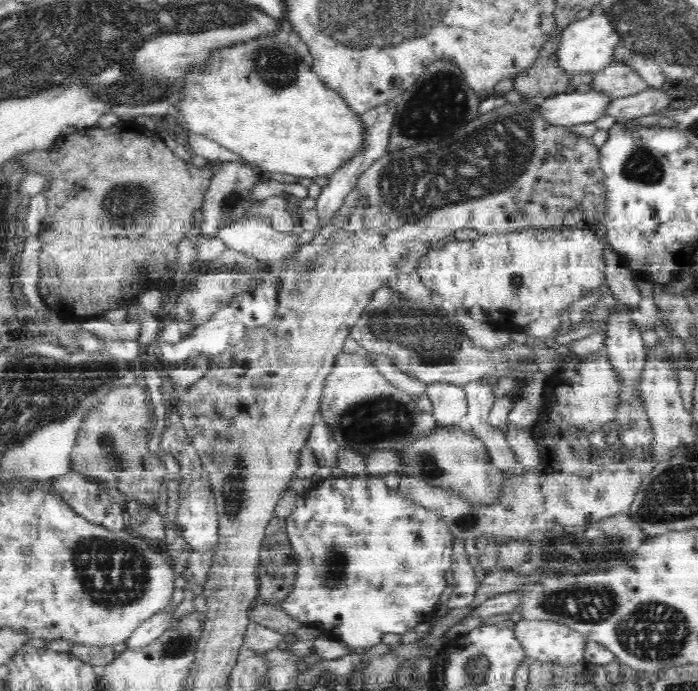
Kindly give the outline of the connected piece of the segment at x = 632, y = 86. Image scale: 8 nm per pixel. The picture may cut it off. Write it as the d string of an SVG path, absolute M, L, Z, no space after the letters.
M614 60L606 68L597 71L591 82L594 90L606 90L613 98L620 98L636 94L647 88L642 75L629 64Z

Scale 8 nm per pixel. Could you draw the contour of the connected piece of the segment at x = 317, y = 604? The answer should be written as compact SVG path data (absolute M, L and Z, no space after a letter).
M360 474L338 477L327 477L314 483L313 487L298 498L294 510L285 519L286 529L294 552L299 557L298 576L294 590L281 604L286 612L294 618L308 625L317 625L322 634L329 639L334 639L348 648L350 656L367 652L374 644L381 642L382 637L388 633L404 634L413 630L420 622L429 622L435 616L435 609L440 602L440 594L446 588L446 572L452 564L452 538L446 522L431 510L420 505L414 505L406 500L397 489L390 489L384 481L383 475Z

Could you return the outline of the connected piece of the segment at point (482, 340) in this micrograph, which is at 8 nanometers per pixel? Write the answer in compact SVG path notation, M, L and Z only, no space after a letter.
M456 307L454 318L463 328L465 335L476 346L492 350L496 346L502 346L511 342L512 331L496 329L496 327L488 323L476 310Z

